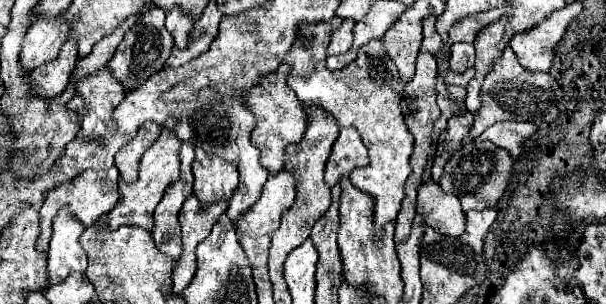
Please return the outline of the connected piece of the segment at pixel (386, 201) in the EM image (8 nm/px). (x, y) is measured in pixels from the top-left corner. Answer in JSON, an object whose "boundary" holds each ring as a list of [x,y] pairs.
{"boundary":[[[335,16],[331,21],[306,23],[302,31],[298,31],[298,39],[286,53],[282,63],[290,65],[290,75],[286,83],[296,91],[300,101],[322,101],[322,105],[336,117],[336,123],[346,127],[356,127],[366,149],[368,149],[368,165],[358,167],[350,173],[350,181],[354,187],[370,193],[376,201],[374,215],[376,215],[376,229],[378,233],[388,221],[394,221],[400,203],[404,199],[404,183],[410,175],[410,153],[412,153],[412,135],[402,119],[400,99],[406,83],[398,79],[398,69],[394,67],[392,59],[386,55],[382,39],[370,41],[360,47],[358,57],[346,65],[342,71],[330,71],[326,67],[326,37],[332,35],[342,19]]]}

